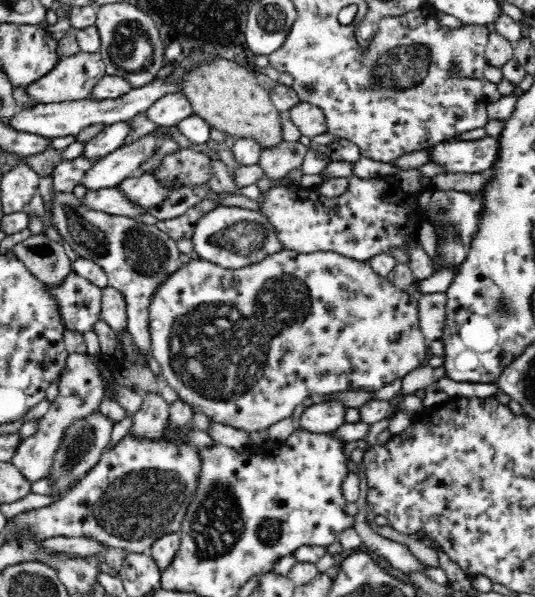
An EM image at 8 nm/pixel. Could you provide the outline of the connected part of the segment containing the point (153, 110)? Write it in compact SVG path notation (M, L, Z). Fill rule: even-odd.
M184 93L164 94L153 102L145 112L156 126L177 126L177 124L194 115L194 111Z

